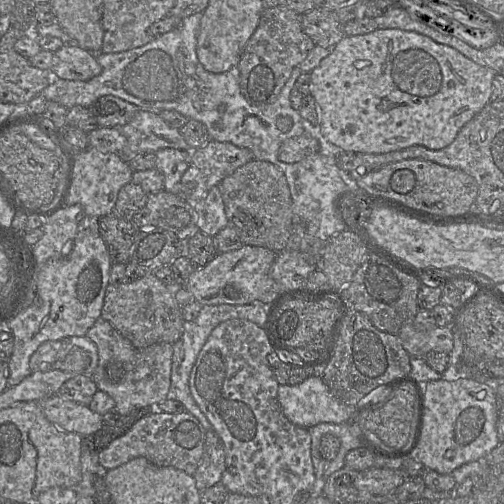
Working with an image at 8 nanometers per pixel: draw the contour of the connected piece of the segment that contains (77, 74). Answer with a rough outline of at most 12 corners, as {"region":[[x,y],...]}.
{"region":[[74,43],[55,54],[52,78],[88,81],[102,72],[96,54]]}

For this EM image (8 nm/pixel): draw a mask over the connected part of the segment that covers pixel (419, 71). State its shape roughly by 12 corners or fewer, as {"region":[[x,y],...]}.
{"region":[[417,32],[309,74],[326,147],[440,150],[496,72]]}

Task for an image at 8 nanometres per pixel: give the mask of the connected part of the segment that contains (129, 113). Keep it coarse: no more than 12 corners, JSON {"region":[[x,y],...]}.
{"region":[[112,95],[88,108],[98,128],[121,128],[141,110]]}

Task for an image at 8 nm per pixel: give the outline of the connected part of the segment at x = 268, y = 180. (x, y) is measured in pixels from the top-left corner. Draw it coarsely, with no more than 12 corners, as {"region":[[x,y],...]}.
{"region":[[252,160],[219,187],[244,245],[277,253],[295,224],[286,177]]}

